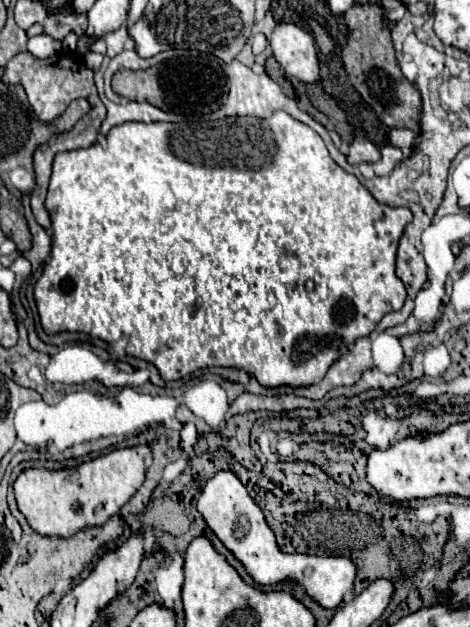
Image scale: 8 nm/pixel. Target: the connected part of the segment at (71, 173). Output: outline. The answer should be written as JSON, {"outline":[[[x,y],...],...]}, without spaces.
{"outline":[[[277,110],[269,120],[229,116],[213,122],[191,122],[187,126],[183,122],[125,122],[113,126],[105,136],[105,144],[97,142],[89,148],[55,154],[45,208],[49,210],[53,228],[51,260],[45,264],[33,290],[43,330],[47,334],[65,330],[85,332],[109,344],[125,336],[127,354],[155,364],[165,382],[183,378],[197,368],[235,366],[255,376],[261,386],[315,384],[349,344],[361,336],[369,336],[377,322],[387,312],[401,310],[407,298],[403,282],[395,276],[395,250],[405,226],[411,222],[411,210],[377,202],[353,174],[347,174],[333,162],[315,130],[283,110]]]}

